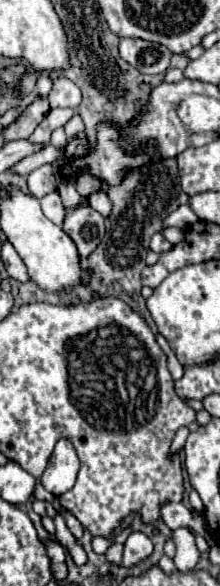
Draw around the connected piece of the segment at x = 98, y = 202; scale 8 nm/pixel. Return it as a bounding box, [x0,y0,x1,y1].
[84,191,112,217]

